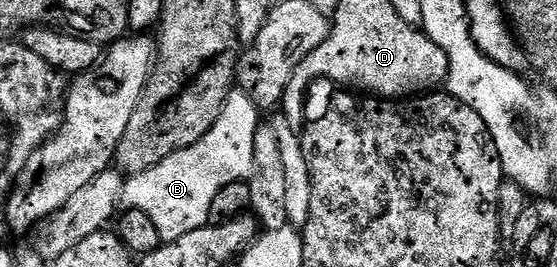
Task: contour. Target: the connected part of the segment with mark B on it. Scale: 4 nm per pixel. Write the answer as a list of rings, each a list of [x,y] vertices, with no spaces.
[[[231,90],[222,105],[216,125],[212,125],[210,132],[200,141],[196,141],[196,145],[172,153],[172,157],[160,161],[160,165],[139,175],[131,175],[123,182],[121,206],[126,209],[135,207],[148,213],[163,242],[178,240],[184,237],[184,233],[207,226],[212,200],[220,193],[220,189],[224,189],[225,185],[245,182],[249,178],[250,163],[236,162],[239,161],[241,153],[242,156],[244,153],[247,160],[253,156],[254,134],[260,126],[258,115],[260,109],[244,92]]]

